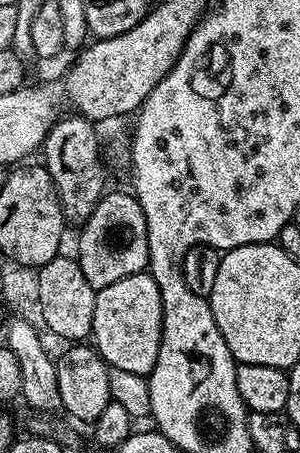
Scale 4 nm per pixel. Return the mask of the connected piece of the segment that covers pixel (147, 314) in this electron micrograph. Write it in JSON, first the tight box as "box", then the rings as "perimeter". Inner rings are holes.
{"box":[92,273,163,376],"perimeter":[[[148,273],[123,277],[115,285],[107,285],[97,291],[92,342],[110,368],[127,370],[128,373],[148,376],[159,357],[159,341],[163,333],[163,301],[159,297],[159,285]]]}

